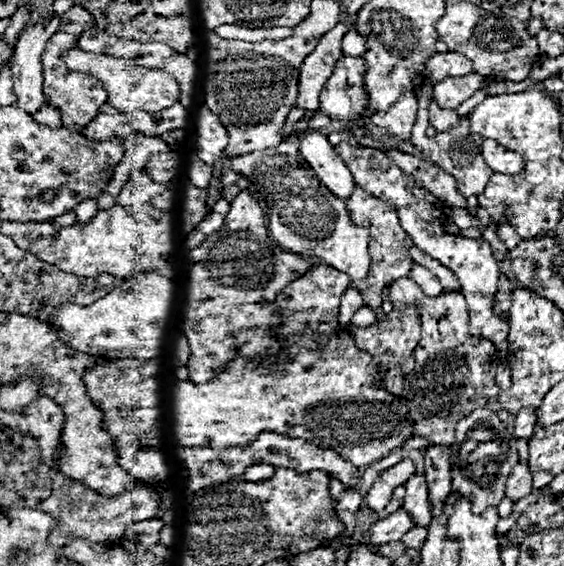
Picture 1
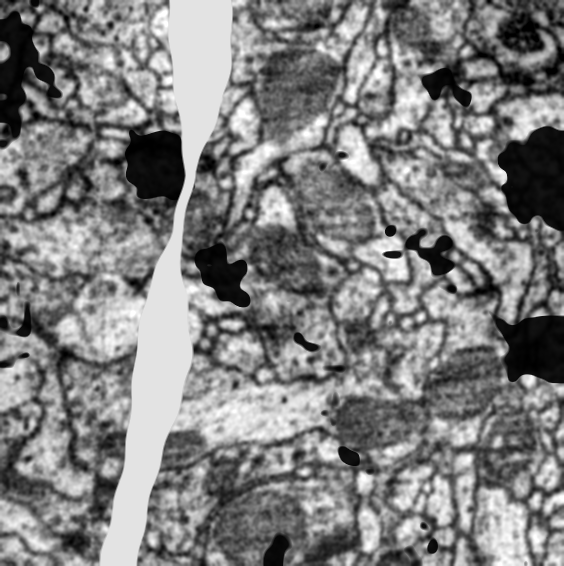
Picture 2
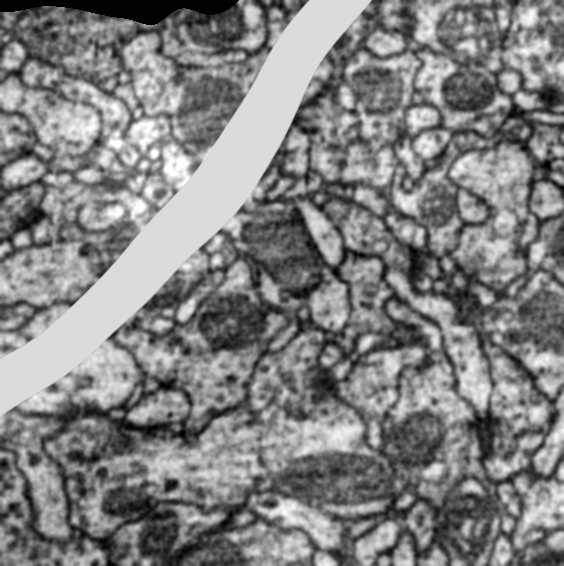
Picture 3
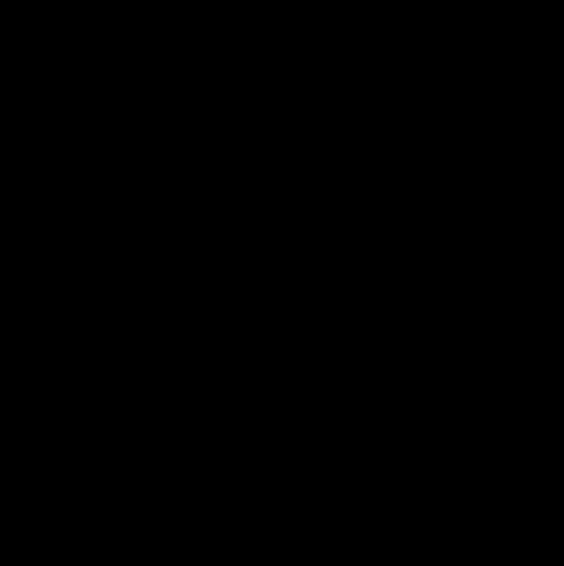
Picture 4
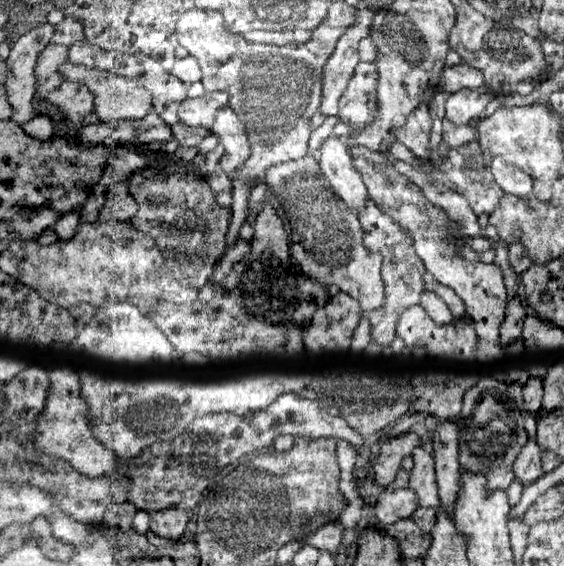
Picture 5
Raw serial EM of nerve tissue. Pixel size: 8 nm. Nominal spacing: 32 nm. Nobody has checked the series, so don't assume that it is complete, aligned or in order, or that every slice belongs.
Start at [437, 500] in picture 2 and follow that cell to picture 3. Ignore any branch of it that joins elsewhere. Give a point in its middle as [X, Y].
[404, 557]

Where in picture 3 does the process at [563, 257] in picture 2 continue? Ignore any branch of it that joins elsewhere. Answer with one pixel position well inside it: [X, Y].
[543, 330]

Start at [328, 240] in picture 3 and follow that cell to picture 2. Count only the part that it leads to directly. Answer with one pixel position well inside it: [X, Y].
[352, 150]

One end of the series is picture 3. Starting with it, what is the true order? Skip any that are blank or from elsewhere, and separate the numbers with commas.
3, 1, 5, 2

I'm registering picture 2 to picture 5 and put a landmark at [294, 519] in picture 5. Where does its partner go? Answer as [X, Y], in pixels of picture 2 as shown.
[310, 541]

